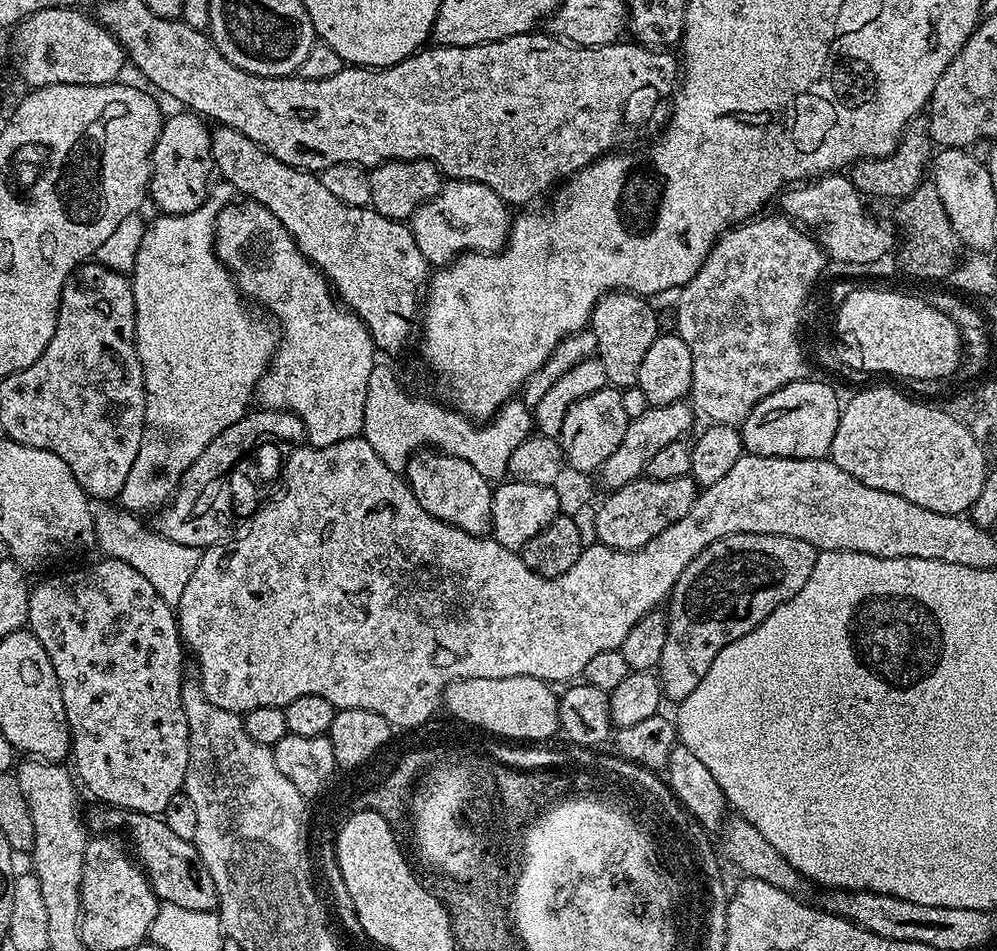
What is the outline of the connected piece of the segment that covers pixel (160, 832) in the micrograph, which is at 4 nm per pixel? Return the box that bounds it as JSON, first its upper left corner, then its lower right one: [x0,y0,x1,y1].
[108,808,218,912]

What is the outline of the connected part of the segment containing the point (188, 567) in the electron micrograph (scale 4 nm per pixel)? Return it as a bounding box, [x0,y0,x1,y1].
[93,504,199,608]

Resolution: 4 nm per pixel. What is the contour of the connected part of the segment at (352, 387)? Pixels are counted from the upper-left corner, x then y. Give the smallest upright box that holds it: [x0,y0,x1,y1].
[216,199,378,448]

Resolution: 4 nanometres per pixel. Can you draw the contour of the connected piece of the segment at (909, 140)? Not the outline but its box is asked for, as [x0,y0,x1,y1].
[846,114,934,202]

